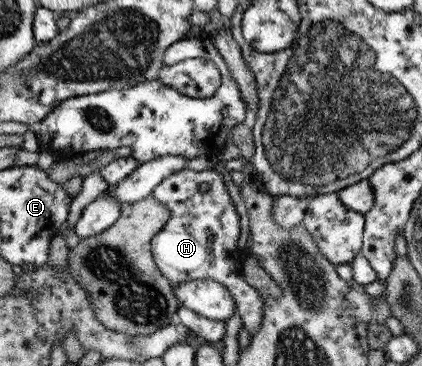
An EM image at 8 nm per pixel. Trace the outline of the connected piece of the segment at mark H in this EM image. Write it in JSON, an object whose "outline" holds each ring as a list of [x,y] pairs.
{"outline":[[[187,168],[166,177],[152,194],[160,204],[170,208],[170,219],[151,242],[152,255],[158,269],[172,285],[196,279],[212,279],[224,285],[235,301],[244,329],[250,337],[254,337],[262,327],[264,298],[238,271],[238,259],[244,257],[244,253],[250,253],[248,250],[238,251],[240,215],[236,212],[234,200],[230,198],[221,172],[214,169],[196,172]]]}

